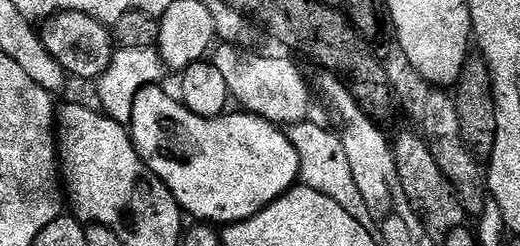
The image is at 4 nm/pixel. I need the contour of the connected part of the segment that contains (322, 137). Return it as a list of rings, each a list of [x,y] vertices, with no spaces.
[[[311,119],[299,121],[286,130],[286,135],[293,143],[299,156],[299,175],[302,184],[311,189],[321,191],[333,203],[350,209],[354,217],[367,217],[367,208],[363,206],[361,191],[357,191],[357,183],[353,183],[353,171],[349,167],[349,159],[345,155],[343,138],[338,132],[330,133],[319,125],[314,125]]]

